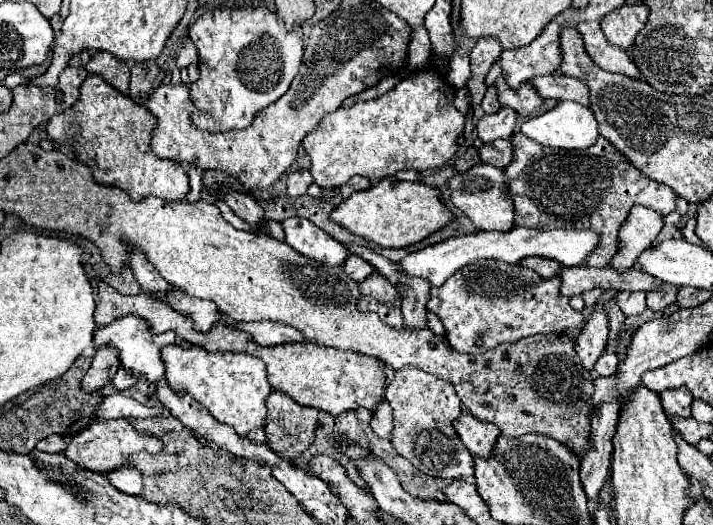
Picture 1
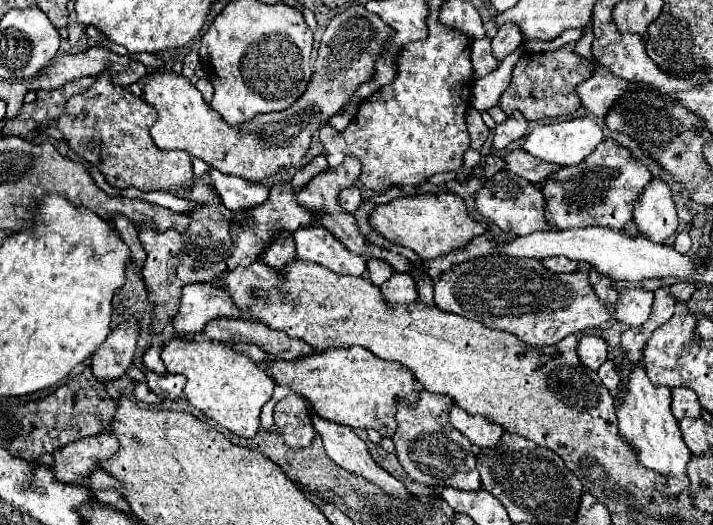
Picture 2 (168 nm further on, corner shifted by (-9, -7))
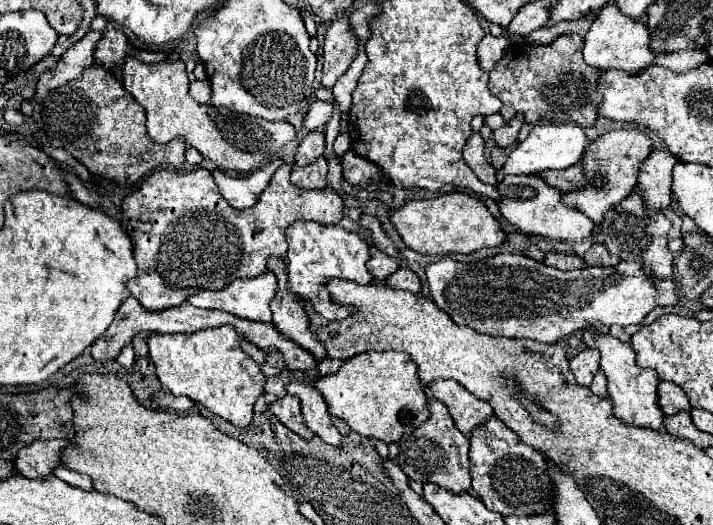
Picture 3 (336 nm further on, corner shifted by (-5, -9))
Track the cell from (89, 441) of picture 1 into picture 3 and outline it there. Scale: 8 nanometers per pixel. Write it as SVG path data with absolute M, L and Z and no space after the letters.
M37 440L31 446L19 450L13 466L25 478L45 478L59 464L63 464L61 452L67 446L71 446L71 442L67 440Z

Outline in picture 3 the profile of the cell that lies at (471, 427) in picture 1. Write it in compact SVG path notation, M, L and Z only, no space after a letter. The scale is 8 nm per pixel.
M437 380L431 384L431 392L449 408L455 428L465 436L471 436L475 428L483 426L493 416L493 408L489 406L489 402L475 398L455 380Z

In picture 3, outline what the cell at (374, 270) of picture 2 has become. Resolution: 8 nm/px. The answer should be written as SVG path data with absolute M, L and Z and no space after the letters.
M375 250L367 262L367 270L373 276L375 282L383 282L389 274L393 274L399 268L399 258L391 258L379 250Z

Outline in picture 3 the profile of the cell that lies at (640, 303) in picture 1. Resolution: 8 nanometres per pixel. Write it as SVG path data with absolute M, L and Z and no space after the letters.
M497 254L497 256L491 256L491 258L485 258L485 260L477 260L477 262L457 262L457 260L451 260L451 258L443 258L439 262L433 262L427 266L427 280L429 280L429 290L431 290L431 298L433 302L445 310L453 322L457 324L467 324L471 326L473 330L481 332L481 334L489 334L489 336L507 336L507 338L533 338L537 342L545 342L545 344L551 344L551 342L557 342L561 340L563 336L567 334L573 334L577 330L585 330L585 328L591 328L595 322L603 324L603 326L611 326L611 324L619 324L619 326L631 326L631 324L641 324L645 320L645 316L657 308L657 306L677 306L677 294L675 294L675 282L669 278L669 280L663 280L661 284L659 282L653 282L647 278L647 274L641 270L641 266L637 262L619 262L619 266L615 266L615 270L607 270L607 268L599 268L599 266L585 266L585 268L579 268L579 270L569 270L569 272L559 272L555 268L549 268L533 258L527 258L527 256L515 256L515 254Z

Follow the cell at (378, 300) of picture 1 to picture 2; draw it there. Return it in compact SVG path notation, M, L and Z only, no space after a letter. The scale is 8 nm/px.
M395 272L383 286L381 286L381 292L385 296L385 300L391 304L391 306L407 306L407 304L413 304L417 300L417 288L415 288L415 280L411 274L401 274L401 272Z

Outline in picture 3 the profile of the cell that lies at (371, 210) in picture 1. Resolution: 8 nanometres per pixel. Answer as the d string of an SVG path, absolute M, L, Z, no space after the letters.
M463 192L443 194L433 200L411 200L391 214L391 224L407 248L429 256L445 256L451 252L469 254L485 246L499 246L505 240L505 232L493 214L485 208L485 204Z

